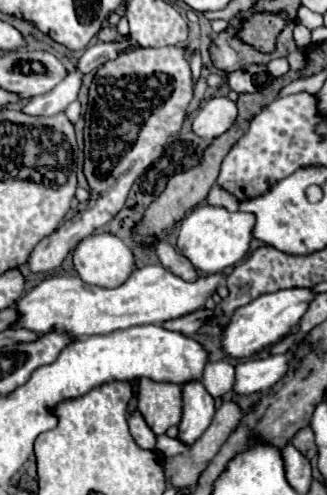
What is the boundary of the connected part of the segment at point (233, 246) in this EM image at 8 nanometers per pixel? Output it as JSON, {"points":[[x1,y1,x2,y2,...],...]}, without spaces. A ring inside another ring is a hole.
{"points":[[200,204,196,206,192,212,188,212,188,216,184,216,184,220,180,222,180,232,178,232,178,250,204,274,218,274,224,268,232,268,236,266,244,254,250,248,250,240,252,240,252,224,254,224,254,216,246,214,246,212,228,212,224,208,216,208,216,206,208,206,208,204]]}

